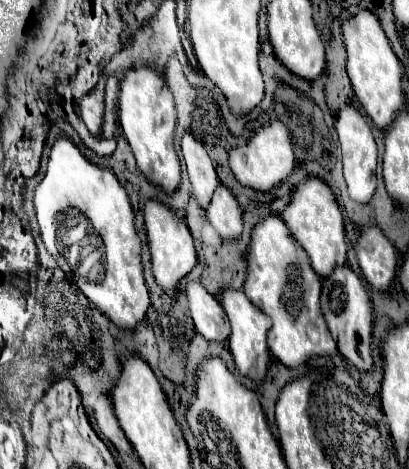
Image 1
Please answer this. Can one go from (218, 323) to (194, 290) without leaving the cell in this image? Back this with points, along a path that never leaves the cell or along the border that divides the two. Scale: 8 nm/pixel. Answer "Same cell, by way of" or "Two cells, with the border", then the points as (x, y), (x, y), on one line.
Same cell, by way of (204, 308)

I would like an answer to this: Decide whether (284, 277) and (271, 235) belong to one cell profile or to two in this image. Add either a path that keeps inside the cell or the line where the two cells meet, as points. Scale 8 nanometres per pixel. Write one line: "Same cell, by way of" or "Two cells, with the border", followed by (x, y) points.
Same cell, by way of (285, 256)

